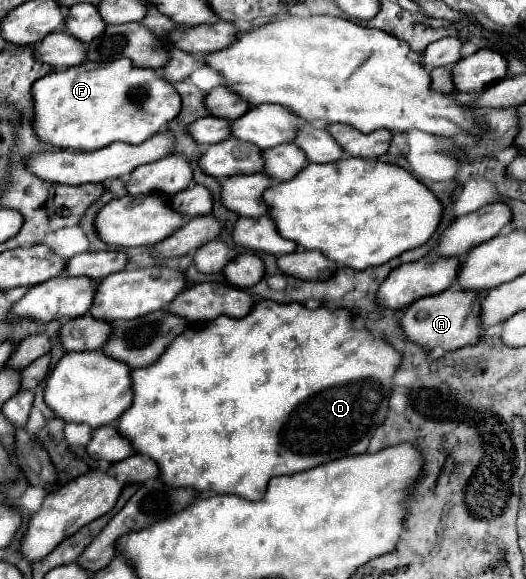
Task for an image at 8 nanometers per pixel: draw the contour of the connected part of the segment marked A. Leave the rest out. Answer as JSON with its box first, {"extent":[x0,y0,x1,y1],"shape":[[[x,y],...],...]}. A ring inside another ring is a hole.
{"extent":[401,288,485,350],"shape":[[[449,288],[441,294],[419,298],[405,310],[401,318],[401,328],[411,342],[417,342],[425,350],[433,350],[435,346],[441,346],[443,350],[457,350],[463,346],[473,346],[483,336],[483,322],[481,322],[483,296],[485,292]]]}

